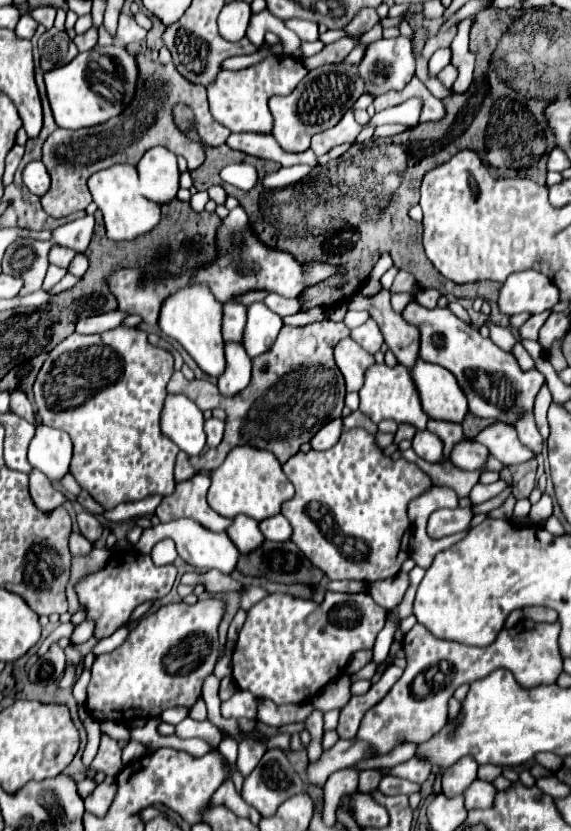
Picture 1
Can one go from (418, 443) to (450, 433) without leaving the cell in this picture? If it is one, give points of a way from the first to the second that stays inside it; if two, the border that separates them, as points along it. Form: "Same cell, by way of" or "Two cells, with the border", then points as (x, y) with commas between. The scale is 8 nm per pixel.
Two cells, with the border (427, 429), (430, 432), (436, 434), (436, 436), (438, 436), (438, 438), (442, 440), (443, 455), (445, 461)

